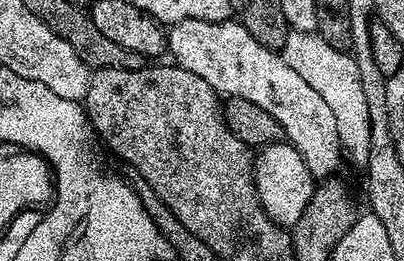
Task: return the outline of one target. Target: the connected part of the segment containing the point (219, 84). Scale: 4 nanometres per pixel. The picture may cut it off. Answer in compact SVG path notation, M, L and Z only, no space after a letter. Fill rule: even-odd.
M188 18L182 22L174 22L167 30L167 54L176 65L185 70L195 72L195 76L207 80L211 88L221 96L236 96L243 100L251 100L251 104L259 104L263 112L273 116L281 125L281 133L286 143L292 144L299 152L303 164L313 173L314 179L325 180L341 166L343 151L339 140L338 125L334 113L326 105L318 92L306 83L285 63L284 57L276 49L269 49L251 36L243 23L238 20L224 22L208 22Z

